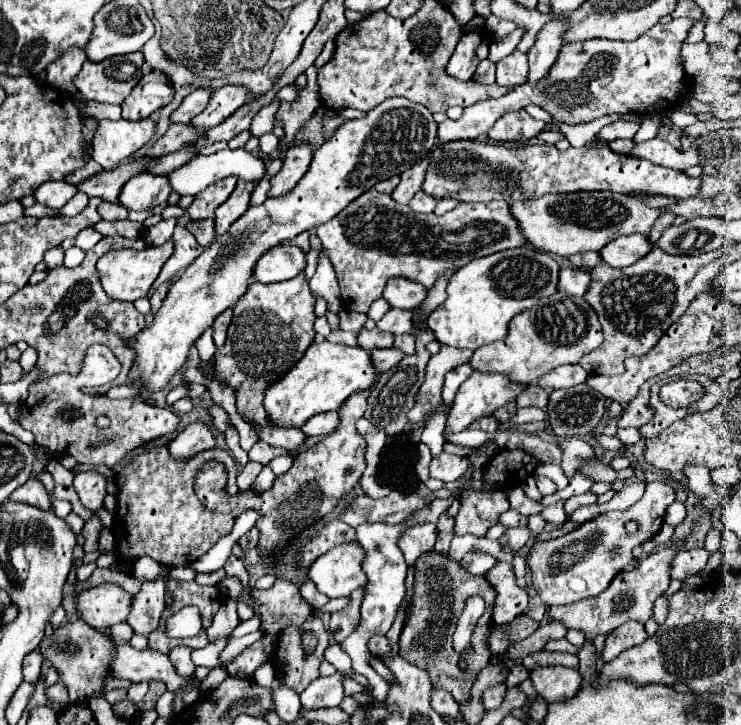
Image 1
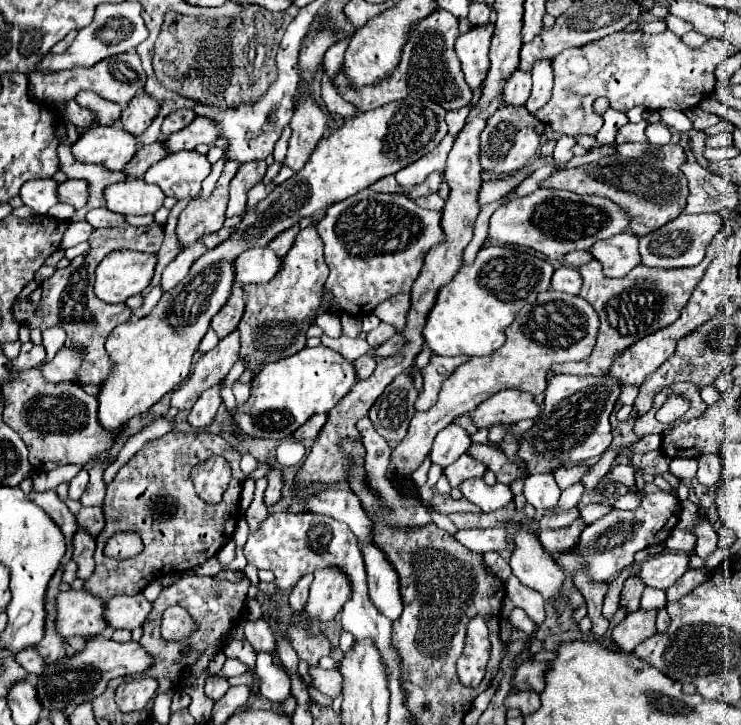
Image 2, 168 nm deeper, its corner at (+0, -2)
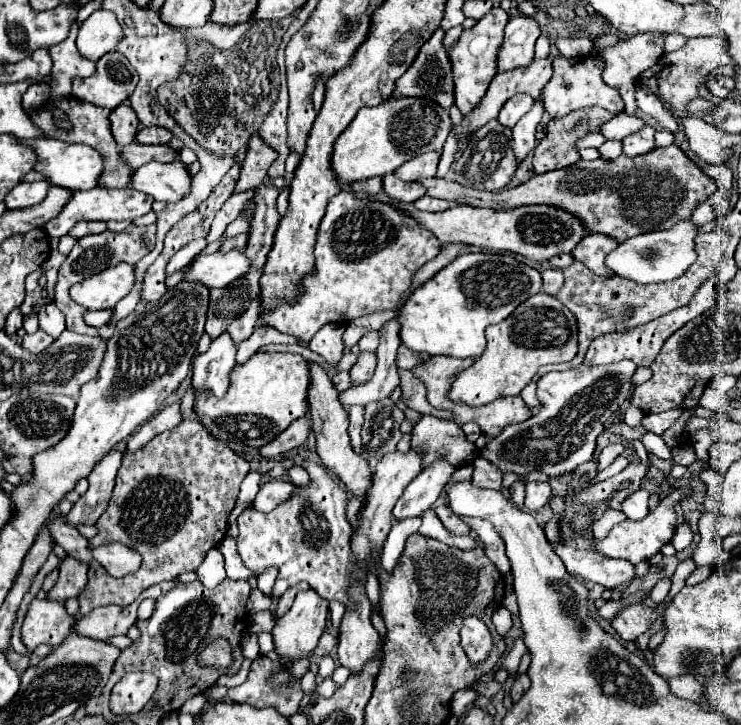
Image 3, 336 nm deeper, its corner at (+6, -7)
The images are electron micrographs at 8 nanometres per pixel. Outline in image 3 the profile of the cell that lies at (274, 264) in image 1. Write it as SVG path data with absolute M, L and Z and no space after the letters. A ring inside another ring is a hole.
M244 250L216 252L210 256L202 254L192 262L186 280L202 282L208 288L224 288L246 274L246 270L250 270L250 258L246 258Z

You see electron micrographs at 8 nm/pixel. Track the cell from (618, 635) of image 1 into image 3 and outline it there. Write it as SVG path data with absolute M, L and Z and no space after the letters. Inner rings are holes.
M632 604L628 608L624 608L614 620L612 620L612 628L618 632L618 636L624 642L634 642L640 634L648 632L650 626L662 616L662 612L666 610L666 604L658 604L658 608L648 608L642 604Z

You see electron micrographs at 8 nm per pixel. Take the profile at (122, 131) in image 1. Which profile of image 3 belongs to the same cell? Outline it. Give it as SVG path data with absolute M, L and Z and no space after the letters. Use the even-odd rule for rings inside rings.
M48 138L46 140L22 140L22 142L30 144L36 150L38 162L36 162L34 170L42 172L50 180L50 184L70 188L70 190L78 190L78 188L88 190L88 188L98 186L104 158L96 150L90 150L90 146L70 144L70 142L62 142L62 140L48 140Z

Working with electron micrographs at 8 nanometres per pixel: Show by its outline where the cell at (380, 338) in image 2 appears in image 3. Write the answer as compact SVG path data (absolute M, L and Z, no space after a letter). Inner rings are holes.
M360 352L356 364L350 370L350 376L354 378L354 384L368 382L376 370L376 352Z

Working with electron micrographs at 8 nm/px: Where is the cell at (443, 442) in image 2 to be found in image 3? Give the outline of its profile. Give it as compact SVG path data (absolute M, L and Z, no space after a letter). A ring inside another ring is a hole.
M438 458L438 462L432 462L426 466L404 490L400 500L396 502L392 514L398 520L404 520L408 516L418 516L424 510L428 510L436 498L440 496L444 484L450 480L454 474L454 466L446 462L446 458Z

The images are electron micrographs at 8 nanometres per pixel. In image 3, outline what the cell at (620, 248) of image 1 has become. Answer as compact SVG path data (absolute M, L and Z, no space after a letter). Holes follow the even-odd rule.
M588 234L574 250L572 256L582 262L586 268L590 268L598 276L612 276L610 270L606 270L606 256L618 246L614 238L606 238L602 234Z

